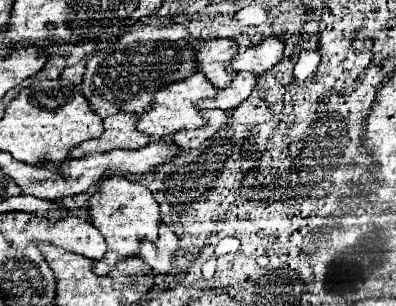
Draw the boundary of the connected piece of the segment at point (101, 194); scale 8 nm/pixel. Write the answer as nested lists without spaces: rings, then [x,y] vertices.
[[[115,174],[111,178],[105,178],[99,186],[99,190],[89,200],[89,220],[93,226],[99,228],[107,242],[107,254],[93,264],[93,272],[99,276],[109,274],[117,262],[137,254],[141,242],[157,242],[157,230],[163,224],[161,222],[161,208],[155,202],[153,194],[145,190],[145,186],[137,182],[129,182],[127,178]]]

